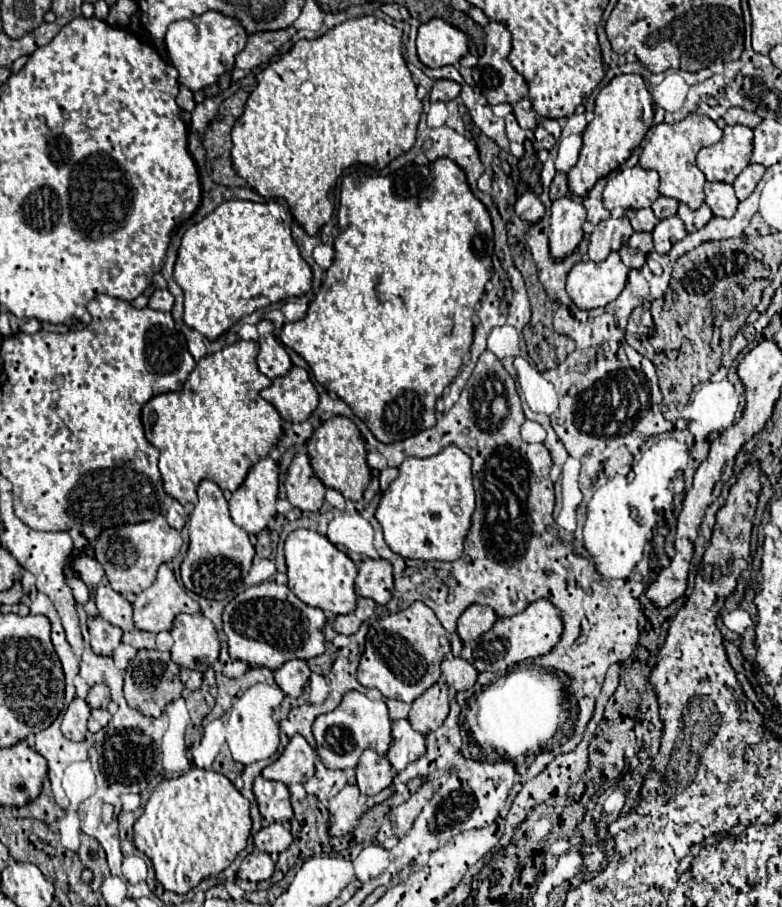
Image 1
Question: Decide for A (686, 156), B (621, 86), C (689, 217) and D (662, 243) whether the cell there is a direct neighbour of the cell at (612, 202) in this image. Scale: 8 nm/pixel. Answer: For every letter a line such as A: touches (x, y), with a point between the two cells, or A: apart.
A: touches (656, 172)
B: touches (614, 169)
C: apart
D: apart

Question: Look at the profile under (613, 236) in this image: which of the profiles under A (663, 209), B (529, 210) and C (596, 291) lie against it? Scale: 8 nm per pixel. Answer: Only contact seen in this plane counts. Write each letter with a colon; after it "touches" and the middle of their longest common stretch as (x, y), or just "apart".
A: apart
B: apart
C: touches (604, 259)

